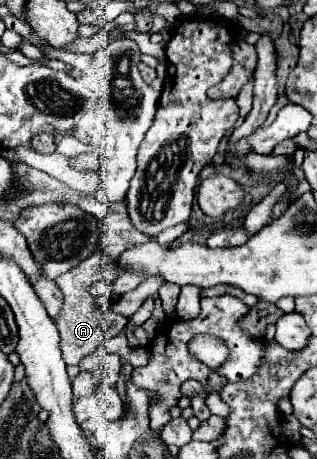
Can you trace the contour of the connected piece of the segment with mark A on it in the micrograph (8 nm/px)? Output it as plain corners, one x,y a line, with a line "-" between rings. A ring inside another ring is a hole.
90,257
84,263
78,263
74,269
62,273
56,279
56,285
60,287
62,295
64,295
64,305
56,317
56,327
60,331
60,349
62,349
62,359
66,361
66,365
78,365
84,357
92,355
106,337
110,335
118,335
128,319
118,315
118,313
102,313
102,305
94,303
96,299
88,295
88,287
92,283
96,283
100,279
102,273
108,273
108,267
104,265
102,257

